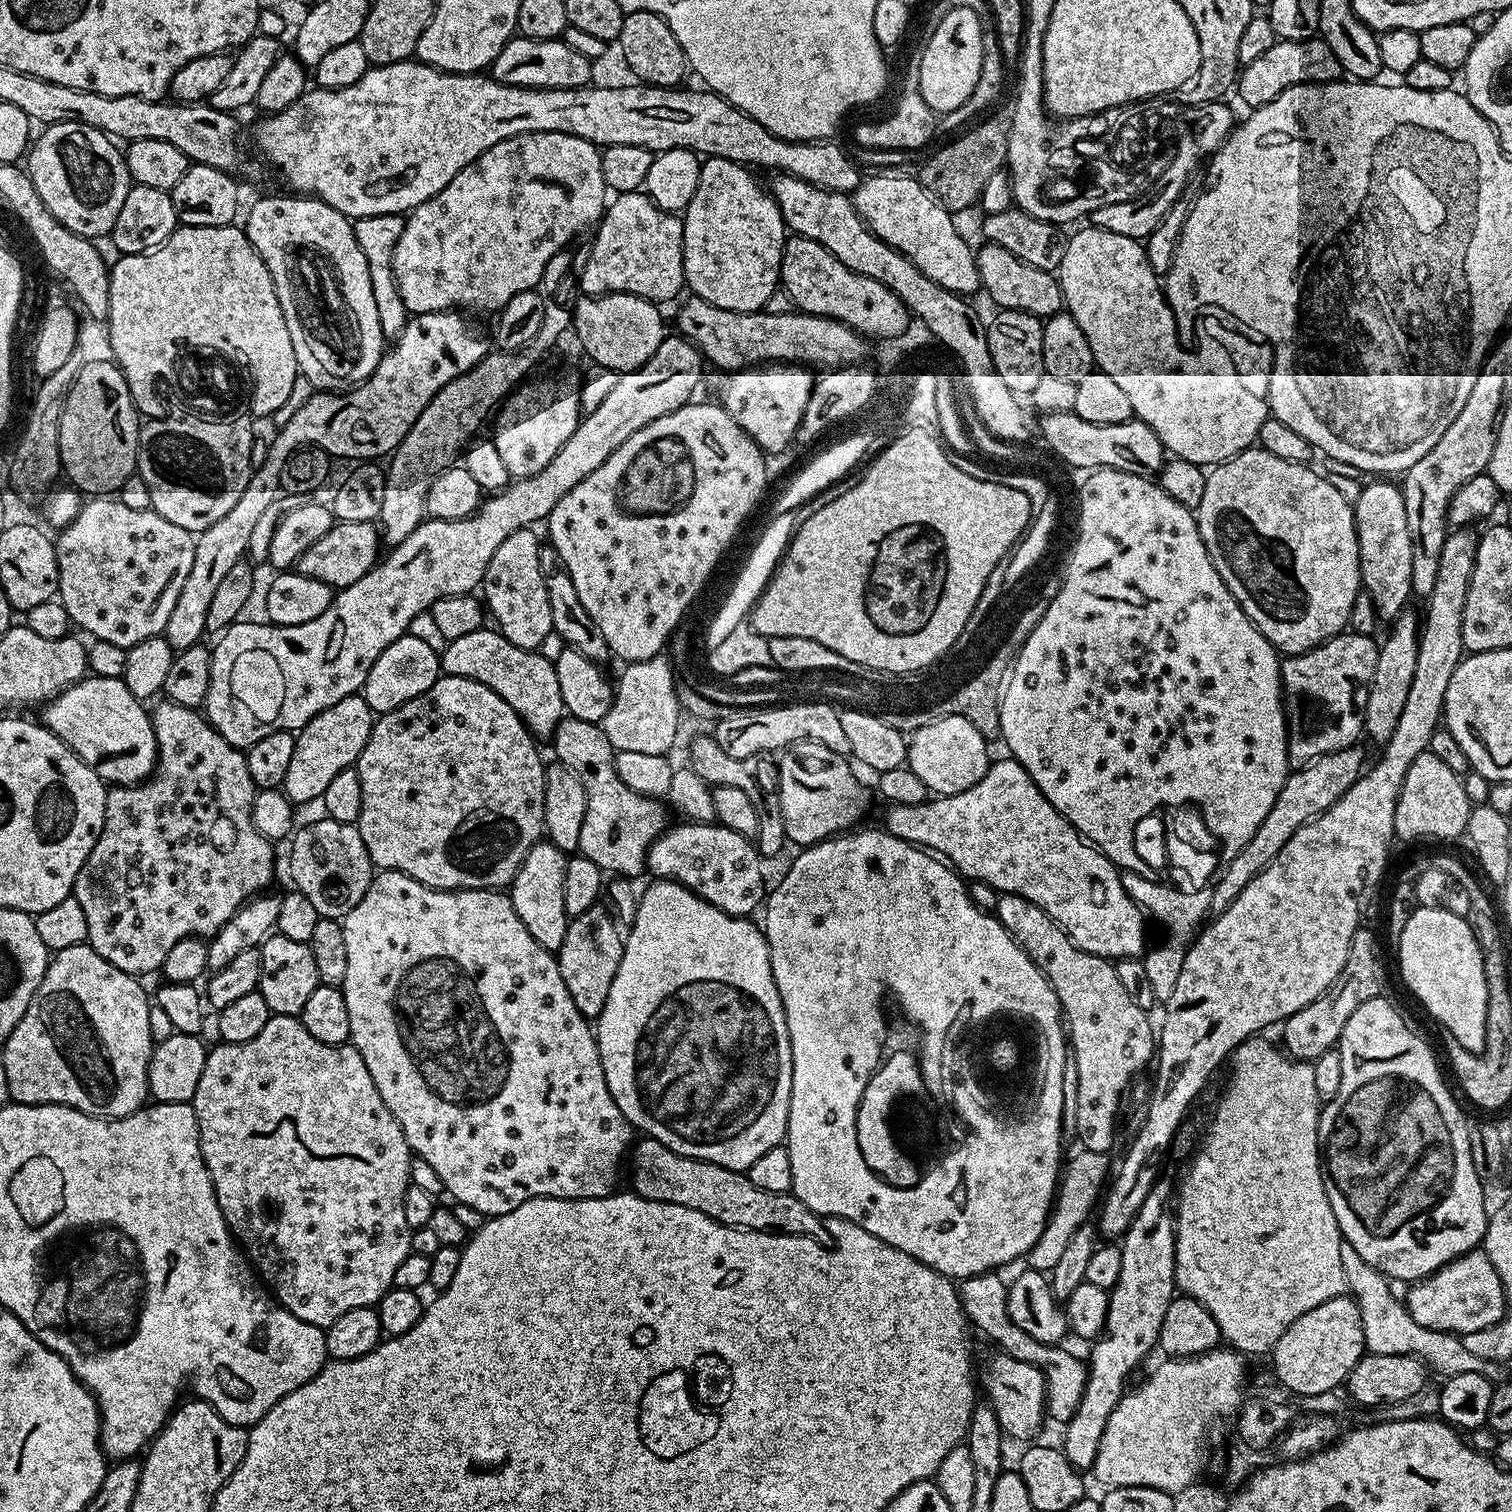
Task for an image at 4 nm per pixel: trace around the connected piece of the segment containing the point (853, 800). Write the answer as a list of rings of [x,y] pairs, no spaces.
[[[799,740],[783,749],[779,756],[780,809],[788,840],[793,845],[818,844],[859,825],[856,823],[863,818],[868,808],[868,792],[852,773],[847,755],[822,746],[822,742]]]

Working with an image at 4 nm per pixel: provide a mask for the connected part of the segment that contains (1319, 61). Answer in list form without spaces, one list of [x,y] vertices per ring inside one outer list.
[[[1319,38],[1310,40],[1281,40],[1277,39],[1266,54],[1254,58],[1254,62],[1243,65],[1238,73],[1238,89],[1240,100],[1248,104],[1249,109],[1261,108],[1266,102],[1278,98],[1282,90],[1295,84],[1331,84],[1339,81],[1342,69],[1338,58],[1334,58],[1334,50],[1326,46]]]

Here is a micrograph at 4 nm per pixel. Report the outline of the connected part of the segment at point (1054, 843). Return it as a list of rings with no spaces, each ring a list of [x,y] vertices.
[[[1005,758],[1005,760],[998,761],[997,764],[996,761],[989,763],[984,777],[978,782],[974,782],[974,786],[970,786],[970,790],[962,790],[953,796],[929,798],[922,804],[892,804],[889,809],[889,812],[884,816],[884,824],[882,824],[883,831],[925,850],[931,850],[937,857],[947,861],[951,867],[955,868],[961,876],[967,878],[969,881],[980,881],[996,889],[997,893],[1003,894],[1009,892],[1010,894],[1021,896],[1030,902],[1034,902],[1049,918],[1056,921],[1068,933],[1068,937],[1082,951],[1089,952],[1095,956],[1105,957],[1113,962],[1122,960],[1126,956],[1143,957],[1146,951],[1146,943],[1144,944],[1144,920],[1146,921],[1146,918],[1142,913],[1140,905],[1134,903],[1130,898],[1130,894],[1126,894],[1126,890],[1120,881],[1120,872],[1116,865],[1106,859],[1099,848],[1089,844],[1077,832],[1076,827],[1040,793],[1038,786],[1028,777],[1027,770],[1017,760]]]

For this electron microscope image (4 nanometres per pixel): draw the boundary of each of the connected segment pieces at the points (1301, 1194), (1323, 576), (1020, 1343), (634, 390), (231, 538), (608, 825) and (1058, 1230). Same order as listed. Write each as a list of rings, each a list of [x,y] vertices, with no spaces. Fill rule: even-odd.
[[[1249,1038],[1242,1041],[1238,1047],[1236,1047],[1235,1051],[1232,1052],[1230,1056],[1230,1064],[1232,1062],[1232,1073],[1228,1076],[1228,1085],[1224,1088],[1224,1093],[1220,1096],[1220,1101],[1216,1104],[1216,1113],[1212,1116],[1212,1121],[1208,1124],[1208,1133],[1203,1133],[1202,1139],[1199,1141],[1198,1147],[1191,1153],[1190,1159],[1192,1161],[1188,1164],[1188,1173],[1184,1176],[1184,1181],[1181,1182],[1180,1188],[1178,1184],[1178,1195],[1174,1200],[1174,1223],[1176,1225],[1176,1287],[1179,1289],[1181,1293],[1185,1295],[1192,1296],[1196,1301],[1202,1302],[1204,1306],[1208,1310],[1210,1310],[1210,1314],[1214,1316],[1214,1320],[1219,1326],[1221,1337],[1228,1343],[1231,1344],[1238,1350],[1246,1353],[1246,1354],[1264,1354],[1267,1355],[1271,1353],[1274,1345],[1277,1344],[1278,1338],[1282,1336],[1286,1332],[1286,1330],[1291,1326],[1298,1317],[1301,1317],[1302,1314],[1306,1314],[1306,1311],[1314,1309],[1315,1306],[1321,1305],[1322,1302],[1329,1301],[1330,1298],[1334,1298],[1335,1296],[1345,1295],[1346,1289],[1350,1293],[1353,1300],[1356,1301],[1356,1305],[1358,1306],[1358,1310],[1362,1314],[1362,1334],[1364,1335],[1364,1347],[1371,1354],[1386,1354],[1387,1356],[1416,1356],[1419,1360],[1423,1360],[1425,1365],[1429,1369],[1432,1368],[1436,1372],[1441,1372],[1441,1377],[1447,1378],[1449,1376],[1457,1376],[1458,1374],[1470,1374],[1471,1372],[1481,1372],[1482,1375],[1486,1377],[1491,1377],[1493,1375],[1492,1368],[1494,1368],[1493,1361],[1491,1360],[1483,1360],[1482,1358],[1478,1358],[1474,1354],[1470,1354],[1470,1350],[1466,1350],[1466,1346],[1464,1345],[1463,1339],[1457,1333],[1454,1332],[1439,1332],[1438,1330],[1430,1330],[1426,1326],[1420,1325],[1419,1322],[1414,1322],[1414,1318],[1410,1313],[1408,1313],[1405,1301],[1403,1299],[1400,1300],[1398,1297],[1392,1293],[1393,1285],[1390,1283],[1389,1277],[1385,1276],[1383,1272],[1379,1272],[1377,1268],[1374,1266],[1370,1266],[1366,1262],[1366,1258],[1362,1258],[1362,1254],[1358,1254],[1358,1250],[1354,1250],[1354,1246],[1350,1246],[1348,1243],[1342,1243],[1342,1237],[1340,1235],[1340,1227],[1338,1226],[1338,1222],[1334,1218],[1334,1210],[1330,1206],[1330,1198],[1326,1198],[1326,1190],[1324,1189],[1324,1169],[1322,1167],[1322,1157],[1320,1155],[1320,1109],[1322,1107],[1322,1101],[1320,1099],[1320,1095],[1318,1094],[1318,1090],[1314,1090],[1314,1070],[1312,1069],[1311,1063],[1307,1060],[1294,1060],[1291,1056],[1285,1054],[1279,1047],[1276,1048],[1271,1044],[1268,1040],[1260,1040],[1264,1038]]]
[[[1259,446],[1215,465],[1207,477],[1202,502],[1194,509],[1200,537],[1222,582],[1273,648],[1284,654],[1308,652],[1345,631],[1355,596],[1362,591],[1356,514],[1350,500],[1312,466],[1274,458]]]
[[[995,1271],[984,1272],[981,1275],[968,1276],[959,1283],[957,1292],[964,1315],[975,1329],[977,1327],[986,1337],[996,1342],[1005,1355],[1031,1364],[1037,1363],[1044,1369],[1044,1381],[1047,1382],[1045,1413],[1051,1421],[1053,1419],[1060,1424],[1067,1424],[1077,1412],[1085,1392],[1085,1384],[1088,1381],[1087,1363],[1064,1349],[1063,1345],[1041,1343],[1026,1330],[1016,1328],[1007,1310],[1009,1287],[1007,1281],[1004,1282],[999,1276]]]
[[[679,334],[665,335],[663,342],[658,346],[658,350],[654,350],[654,354],[641,368],[635,368],[632,372],[619,373],[616,383],[610,388],[610,394],[602,399],[596,410],[587,413],[581,419],[580,425],[574,430],[574,434],[570,434],[570,438],[566,438],[562,450],[558,450],[558,454],[554,454],[554,458],[550,458],[550,462],[546,462],[546,466],[542,466],[542,470],[538,470],[538,474],[513,479],[499,492],[485,495],[475,512],[457,520],[425,519],[423,524],[416,527],[414,534],[410,534],[410,538],[406,538],[401,544],[395,545],[389,551],[392,553],[388,557],[385,555],[376,567],[371,568],[362,578],[358,578],[358,582],[339,589],[333,595],[330,607],[310,622],[302,622],[298,626],[282,626],[271,622],[263,622],[264,624],[237,622],[228,625],[219,633],[218,639],[220,641],[217,642],[216,648],[211,649],[210,686],[202,705],[203,715],[208,723],[214,726],[214,730],[218,730],[218,734],[222,734],[222,738],[226,738],[226,742],[230,742],[230,746],[247,750],[254,746],[254,742],[262,742],[262,738],[266,738],[266,734],[274,734],[275,732],[295,733],[297,730],[306,727],[319,712],[334,706],[334,702],[342,702],[342,698],[357,695],[363,689],[366,678],[370,674],[370,666],[374,666],[374,662],[378,662],[382,650],[386,650],[386,646],[390,646],[398,637],[405,635],[410,622],[414,622],[414,618],[418,618],[418,614],[431,610],[434,602],[438,602],[447,596],[467,596],[475,593],[483,585],[486,566],[490,562],[490,558],[494,558],[494,550],[498,550],[498,546],[502,546],[502,542],[506,542],[506,538],[510,538],[510,534],[514,534],[514,530],[532,528],[536,526],[539,520],[540,523],[547,521],[548,515],[554,510],[554,506],[558,506],[558,502],[562,502],[562,498],[566,498],[566,494],[570,494],[570,490],[574,490],[574,486],[578,486],[578,482],[582,482],[582,478],[590,478],[590,474],[594,474],[594,470],[598,470],[598,466],[602,466],[602,462],[606,462],[606,458],[610,458],[610,454],[614,454],[614,450],[618,450],[618,446],[622,446],[622,442],[626,442],[626,438],[630,438],[630,434],[638,434],[638,430],[642,430],[642,426],[650,426],[650,422],[654,422],[689,403],[693,399],[692,391],[695,390],[696,383],[700,380],[700,364],[702,365],[700,351],[689,340],[685,340]]]
[[[456,310],[446,312],[418,312],[409,319],[404,331],[391,341],[390,347],[371,376],[351,390],[341,392],[313,391],[312,397],[280,428],[280,433],[268,444],[262,466],[253,468],[242,498],[214,526],[196,536],[194,566],[182,585],[182,594],[174,602],[170,622],[166,622],[163,635],[174,650],[189,648],[201,643],[206,632],[206,613],[222,578],[235,563],[245,559],[250,534],[258,517],[281,495],[282,466],[297,448],[315,446],[324,449],[329,457],[345,456],[351,462],[376,462],[379,456],[387,457],[396,451],[406,438],[410,426],[426,410],[430,398],[458,374],[470,370],[490,351],[489,341],[468,324],[469,317]],[[465,316],[465,317],[464,317]],[[488,344],[489,345],[488,345]]]
[[[565,715],[554,733],[555,759],[570,769],[586,790],[586,818],[582,818],[579,855],[590,858],[606,874],[636,878],[646,868],[648,848],[669,827],[669,809],[655,796],[635,792],[618,778],[616,752],[600,724]]]
[[[1084,1148],[1080,1150],[1080,1153],[1078,1153],[1069,1164],[1067,1161],[1057,1189],[1057,1197],[1053,1203],[1053,1209],[1049,1213],[1049,1222],[1044,1227],[1038,1242],[1035,1243],[1034,1247],[1031,1248],[1026,1257],[1027,1265],[1031,1269],[1051,1272],[1054,1266],[1058,1264],[1059,1259],[1062,1258],[1063,1251],[1066,1250],[1071,1235],[1078,1230],[1078,1226],[1089,1221],[1089,1218],[1091,1217],[1089,1214],[1091,1210],[1093,1213],[1095,1206],[1099,1203],[1103,1188],[1105,1187],[1110,1174],[1110,1168],[1108,1172],[1108,1159],[1110,1159],[1109,1155],[1105,1152],[1090,1151]]]

